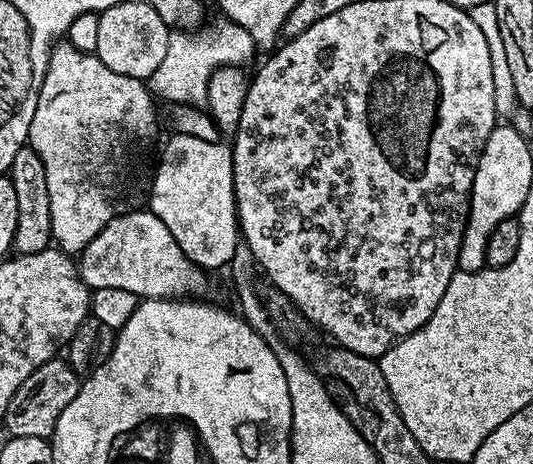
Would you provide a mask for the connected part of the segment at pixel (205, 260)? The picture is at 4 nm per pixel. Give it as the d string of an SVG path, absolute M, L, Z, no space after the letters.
M173 133L171 137L172 138L164 146L162 162L152 180L148 208L165 224L165 227L171 232L173 239L176 240L176 244L180 245L180 250L184 252L193 263L196 263L198 267L208 272L213 272L213 270L218 268L225 269L229 265L232 256L235 255L236 248L240 245L240 228L237 224L237 210L235 208L233 147L222 140L218 143L207 142L192 135Z

